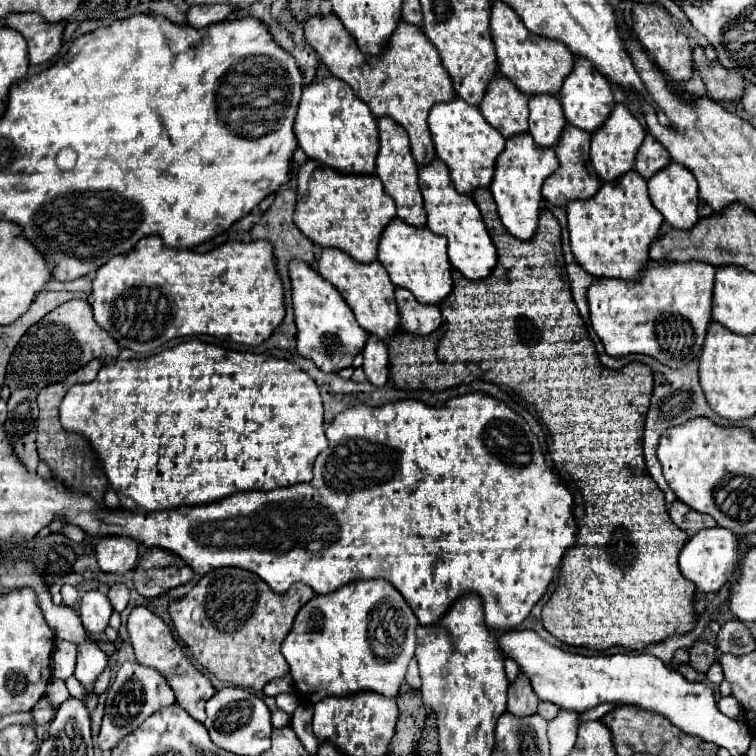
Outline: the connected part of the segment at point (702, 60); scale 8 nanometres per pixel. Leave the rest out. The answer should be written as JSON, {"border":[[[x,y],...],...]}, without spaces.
{"border":[[[696,46],[694,48],[694,62],[696,62],[696,70],[700,72],[708,96],[716,102],[726,100],[726,102],[740,102],[744,96],[744,78],[740,78],[740,74],[736,72],[728,72],[722,68],[722,64],[718,60],[708,62],[704,56],[704,48]]]}

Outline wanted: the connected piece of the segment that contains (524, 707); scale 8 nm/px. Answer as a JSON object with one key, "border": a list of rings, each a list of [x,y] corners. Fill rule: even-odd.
{"border":[[[520,672],[518,678],[514,680],[514,684],[510,684],[510,688],[508,688],[508,712],[514,716],[536,714],[538,702],[540,700],[538,700],[536,692],[532,692],[532,684],[530,684],[528,676],[524,676],[524,672]]]}

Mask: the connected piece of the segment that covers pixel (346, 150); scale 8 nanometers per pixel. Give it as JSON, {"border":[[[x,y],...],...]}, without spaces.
{"border":[[[326,78],[304,86],[294,120],[298,146],[308,158],[336,168],[342,174],[374,174],[378,154],[378,124],[370,108],[340,78]]]}

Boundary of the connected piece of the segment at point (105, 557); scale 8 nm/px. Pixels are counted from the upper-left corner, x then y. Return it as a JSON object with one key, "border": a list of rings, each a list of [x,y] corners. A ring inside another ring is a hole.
{"border":[[[106,536],[96,544],[96,558],[104,572],[124,574],[138,562],[138,542],[130,536]]]}

